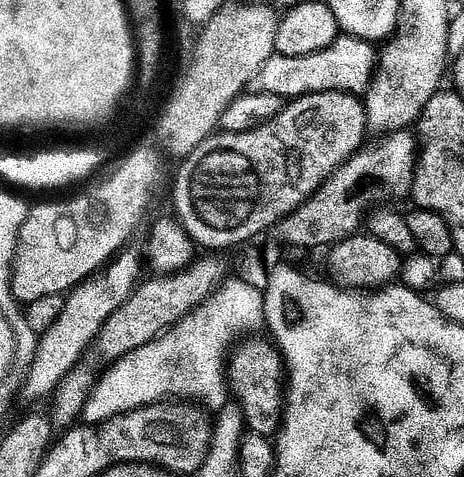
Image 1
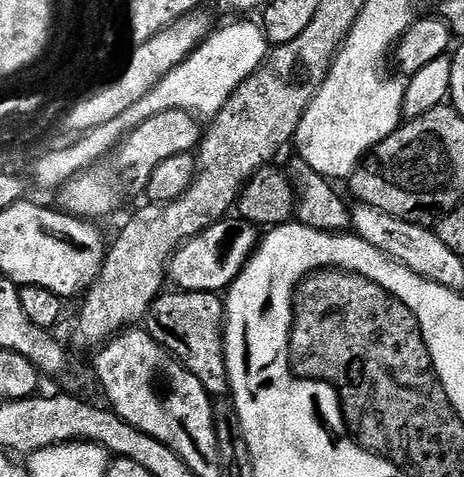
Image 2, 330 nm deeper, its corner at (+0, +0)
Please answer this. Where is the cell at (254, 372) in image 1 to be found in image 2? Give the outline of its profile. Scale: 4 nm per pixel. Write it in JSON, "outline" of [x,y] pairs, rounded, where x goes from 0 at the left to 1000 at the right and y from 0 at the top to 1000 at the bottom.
{"outline":[[[356,610],[323,642],[315,694],[425,788],[450,830],[468,834],[494,828],[483,748],[483,629],[468,614]]]}

